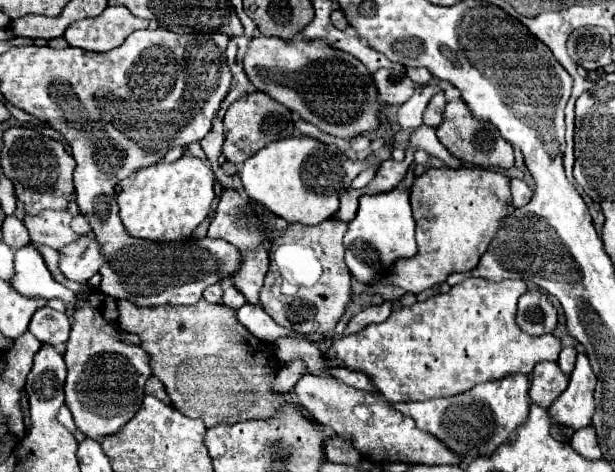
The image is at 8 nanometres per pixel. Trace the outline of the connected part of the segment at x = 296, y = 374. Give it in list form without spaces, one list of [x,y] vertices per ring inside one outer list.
[[[295,360],[295,362],[291,362],[291,364],[285,364],[285,366],[277,372],[277,376],[275,376],[275,380],[273,380],[273,392],[275,392],[275,394],[285,394],[285,392],[289,392],[303,374],[305,374],[305,364],[303,364],[301,360]]]

